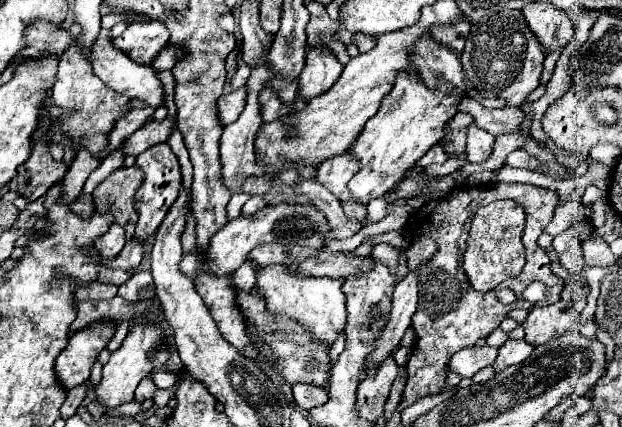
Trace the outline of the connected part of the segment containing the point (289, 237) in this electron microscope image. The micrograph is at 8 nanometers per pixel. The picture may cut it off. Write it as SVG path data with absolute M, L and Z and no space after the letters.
M310 202L308 204L266 206L252 216L238 216L238 218L230 220L220 232L216 232L214 238L210 240L208 250L204 252L204 264L208 266L208 272L212 272L214 276L226 276L226 274L238 270L248 260L248 252L252 252L252 248L256 248L260 244L278 242L278 244L320 248L320 246L324 246L330 230L332 228L330 228L326 216Z

